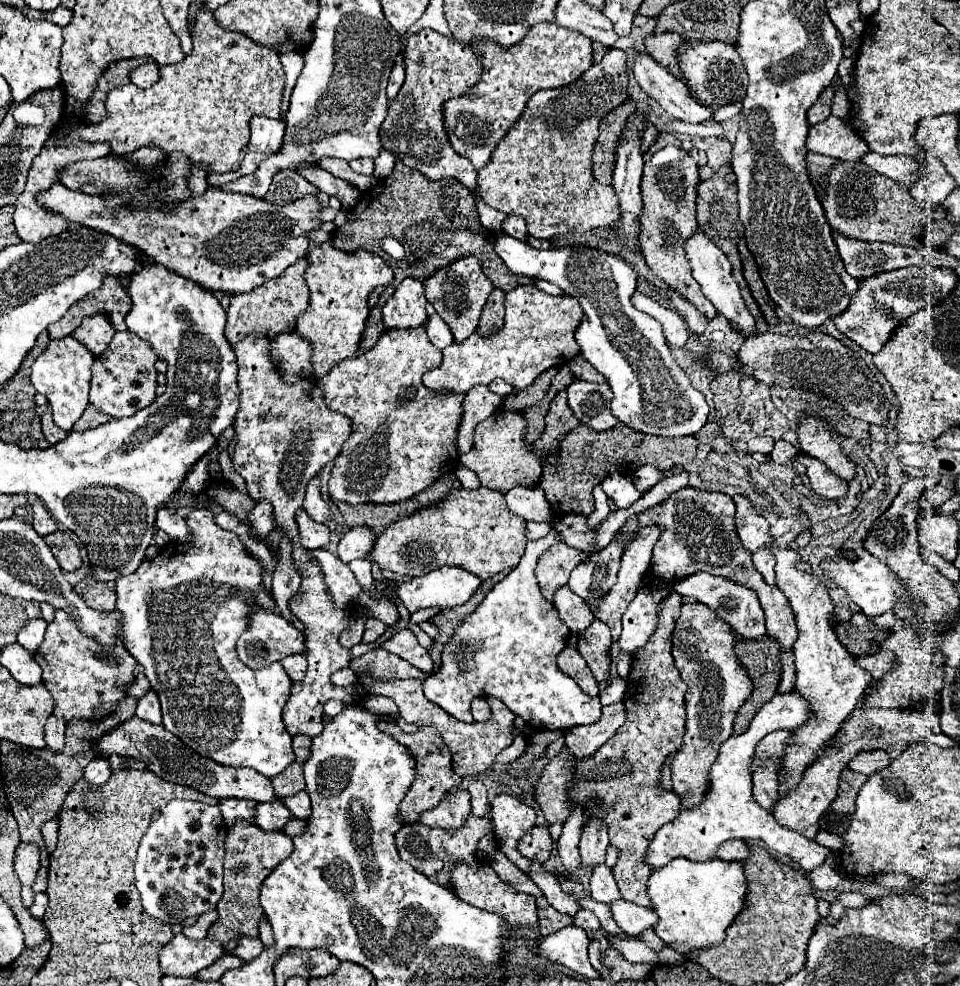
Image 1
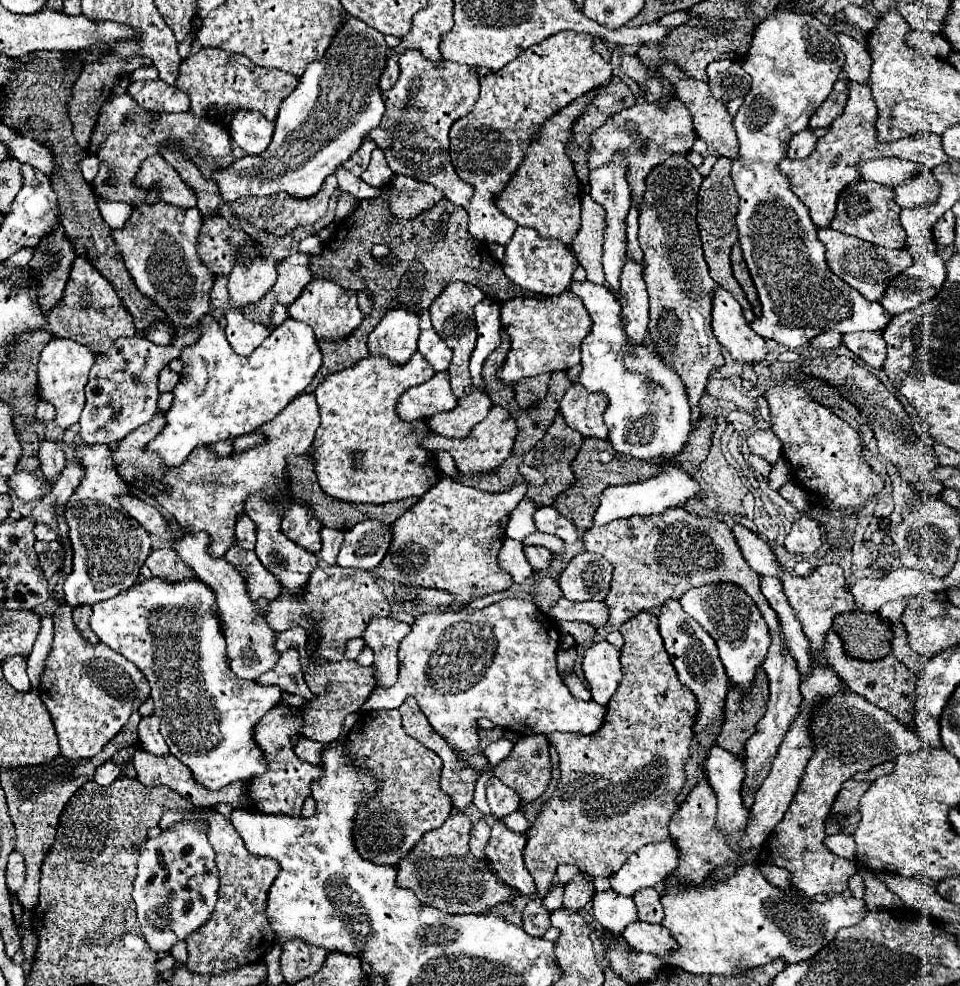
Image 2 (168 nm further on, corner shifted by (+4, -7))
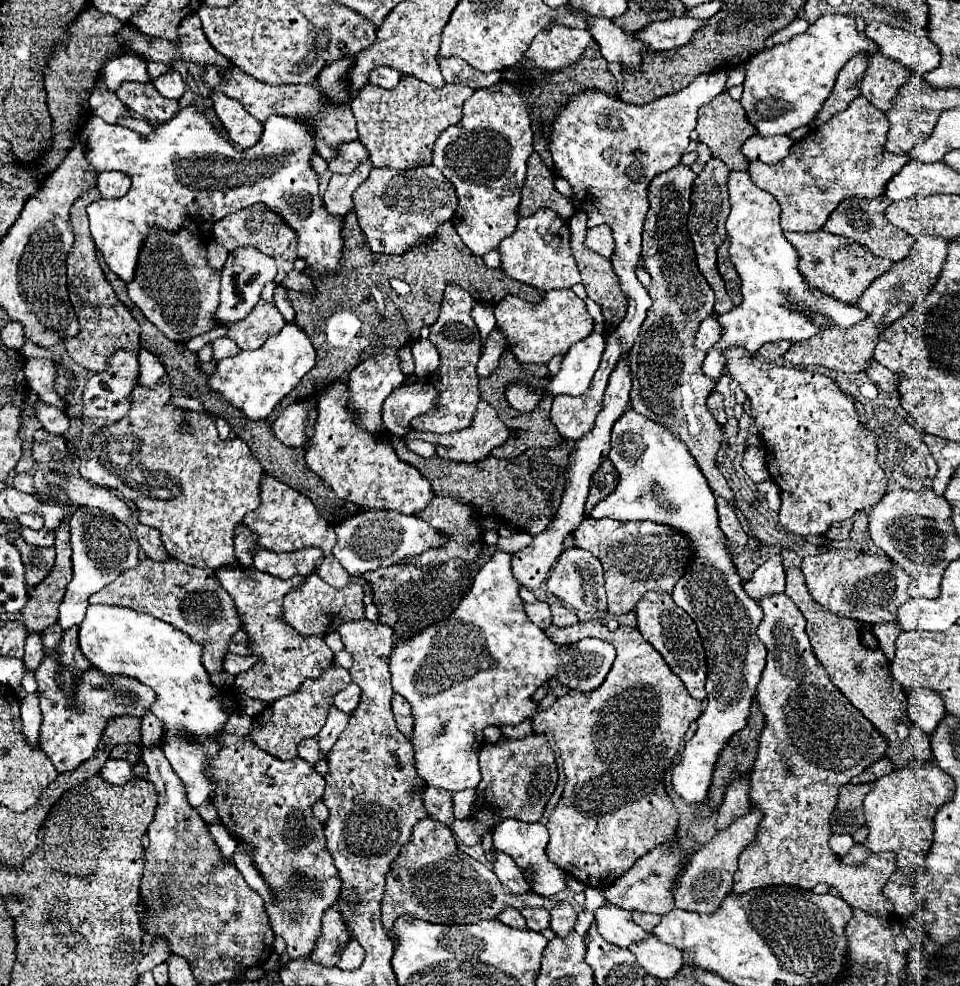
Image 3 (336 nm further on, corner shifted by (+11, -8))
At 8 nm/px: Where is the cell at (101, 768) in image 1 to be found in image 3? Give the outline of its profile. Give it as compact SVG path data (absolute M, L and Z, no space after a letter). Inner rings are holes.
M110 759L110 761L102 767L100 775L102 775L106 781L114 783L114 785L124 785L124 783L136 779L136 777L134 777L134 765L130 765L130 763L124 761L124 759L118 759L118 761Z

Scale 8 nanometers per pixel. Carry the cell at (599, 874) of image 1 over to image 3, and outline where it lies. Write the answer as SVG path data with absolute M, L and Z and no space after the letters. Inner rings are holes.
M602 905L594 913L594 917L596 917L598 933L606 941L610 941L622 949L628 949L628 947L644 941L650 935L632 921L630 913L622 913L622 909L610 909L610 905Z

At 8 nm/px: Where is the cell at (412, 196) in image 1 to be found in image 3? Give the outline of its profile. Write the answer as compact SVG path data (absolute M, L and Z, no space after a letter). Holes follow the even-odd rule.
M350 211L346 215L346 227L344 227L344 257L342 257L340 273L326 277L326 281L314 281L314 285L318 289L316 297L302 297L302 293L294 293L288 289L288 299L290 299L292 307L296 309L296 325L308 335L308 339L312 341L312 345L316 349L316 365L280 401L280 405L274 407L274 411L268 415L268 421L272 423L294 401L318 397L340 375L350 373L364 359L364 353L368 349L394 347L394 345L404 345L408 341L416 341L420 329L424 325L430 327L438 319L442 289L448 283L462 285L476 301L490 303L490 305L498 305L506 295L516 295L520 299L530 301L530 303L538 303L544 297L544 291L506 277L502 269L486 267L482 257L476 257L474 253L470 253L470 249L466 249L466 245L462 243L462 239L458 237L458 233L450 221L446 225L442 225L442 229L438 229L438 241L434 241L434 245L426 245L426 249L414 249L414 253L404 253L402 257L382 257L382 255L370 253L370 247L366 245L366 239L362 237L362 231L358 229L356 213Z

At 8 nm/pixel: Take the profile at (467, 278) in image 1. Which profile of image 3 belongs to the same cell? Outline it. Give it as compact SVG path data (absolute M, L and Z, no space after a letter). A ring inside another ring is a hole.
M454 283L446 285L440 317L430 327L430 337L428 337L430 343L440 353L440 367L426 377L426 383L430 383L438 391L438 401L430 411L426 411L420 417L414 417L410 421L410 427L416 431L434 431L434 433L460 431L460 429L468 427L474 417L474 409L480 401L476 363L480 359L480 349L482 349L480 331L470 315L474 305L476 305L476 301L466 289L462 289L460 285L454 285Z

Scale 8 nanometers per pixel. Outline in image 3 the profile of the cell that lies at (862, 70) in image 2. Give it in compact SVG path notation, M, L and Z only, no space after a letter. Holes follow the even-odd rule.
M874 53L874 57L870 57L870 69L866 69L860 91L876 109L886 113L892 107L900 87L908 79L910 73L902 69L902 65L886 59L882 53Z

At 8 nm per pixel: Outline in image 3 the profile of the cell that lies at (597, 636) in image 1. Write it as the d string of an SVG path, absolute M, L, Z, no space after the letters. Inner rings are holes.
M550 603L550 611L552 611L552 623L558 625L558 627L574 625L578 621L576 613L570 611L568 607L564 607L562 603Z

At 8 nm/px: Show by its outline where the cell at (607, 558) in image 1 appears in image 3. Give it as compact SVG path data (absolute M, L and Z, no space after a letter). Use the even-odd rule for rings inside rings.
M566 549L554 563L550 577L546 579L546 587L558 599L562 599L570 609L582 613L598 613L606 615L606 593L604 593L604 575L600 561L582 549Z

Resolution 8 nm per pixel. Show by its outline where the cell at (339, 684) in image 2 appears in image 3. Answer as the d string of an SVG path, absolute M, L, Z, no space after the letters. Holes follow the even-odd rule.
M332 665L330 669L326 669L322 673L322 677L318 677L318 679L304 681L304 685L300 685L300 689L296 693L266 705L262 713L252 717L250 741L256 747L260 747L262 751L274 755L276 759L282 759L282 761L296 759L298 757L298 743L302 739L310 739L310 737L318 735L318 731L324 727L326 713L328 713L330 705L334 705L334 695L340 689L348 687L348 683L350 683L348 671L338 667L338 665Z

